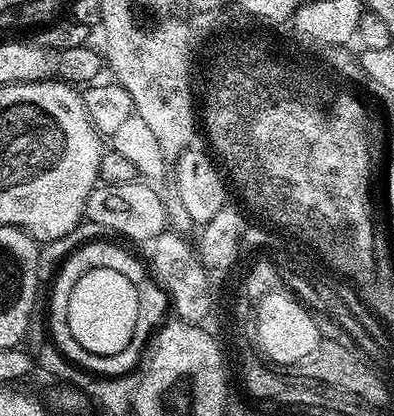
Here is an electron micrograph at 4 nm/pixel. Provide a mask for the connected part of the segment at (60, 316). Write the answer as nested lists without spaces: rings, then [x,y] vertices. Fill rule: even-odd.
[[[109,239],[88,241],[76,248],[60,262],[60,265],[56,270],[56,274],[51,281],[48,294],[49,331],[52,337],[50,340],[55,348],[63,353],[65,357],[73,363],[81,364],[85,370],[89,370],[92,373],[97,370],[97,367],[101,367],[101,359],[113,359],[113,356],[111,354],[99,354],[97,359],[87,360],[87,351],[82,347],[79,347],[75,337],[72,336],[72,332],[69,332],[69,339],[65,339],[65,331],[71,331],[71,327],[67,320],[66,303],[70,299],[72,290],[75,289],[75,282],[79,281],[80,277],[82,277],[84,273],[95,268],[114,269],[114,271],[123,274],[133,282],[138,282],[140,280],[139,277],[143,273],[140,261],[131,252],[123,249],[115,243],[109,242]],[[60,275],[65,275],[65,279],[61,279]],[[53,283],[61,283],[61,291],[65,291],[65,295],[61,295],[61,291],[57,291],[57,286]]]

